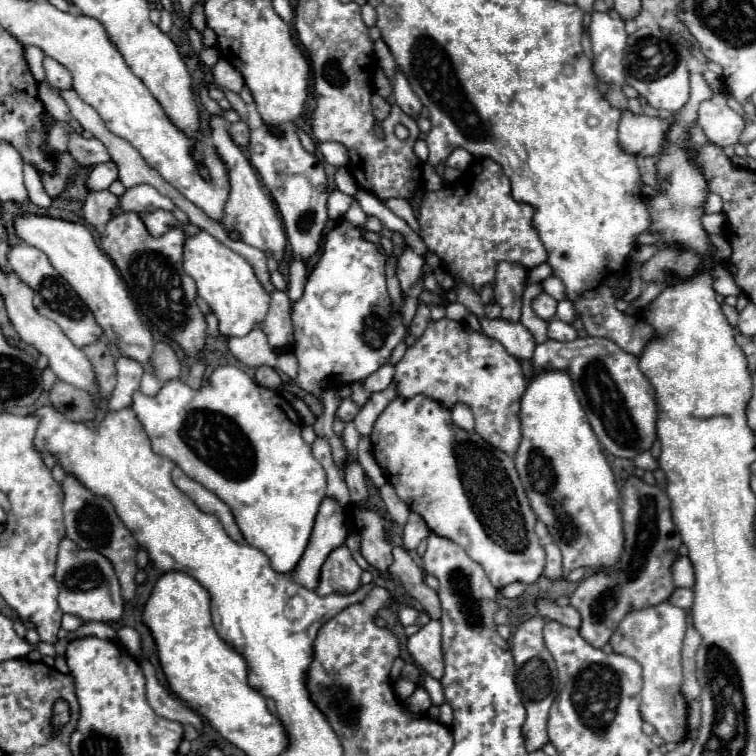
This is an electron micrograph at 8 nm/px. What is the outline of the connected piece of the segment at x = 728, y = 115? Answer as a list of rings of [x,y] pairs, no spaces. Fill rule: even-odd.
[[[718,92],[712,100],[702,102],[698,110],[698,126],[704,130],[710,142],[724,148],[738,142],[744,130],[744,120],[728,106],[724,94]]]

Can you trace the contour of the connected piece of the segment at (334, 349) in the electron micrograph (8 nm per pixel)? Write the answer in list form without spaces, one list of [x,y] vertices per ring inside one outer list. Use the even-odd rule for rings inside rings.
[[[354,200],[350,210],[344,214],[342,222],[328,232],[322,256],[304,286],[304,296],[294,304],[292,312],[294,350],[298,358],[296,384],[300,388],[330,388],[364,380],[388,362],[394,346],[404,338],[402,316],[392,308],[384,308],[392,306],[386,292],[386,276],[384,276],[386,256],[378,252],[376,244],[364,240],[362,236],[364,222],[366,214]]]

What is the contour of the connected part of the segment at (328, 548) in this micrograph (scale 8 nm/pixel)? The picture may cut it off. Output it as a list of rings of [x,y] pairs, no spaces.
[[[326,496],[320,504],[310,542],[296,568],[290,572],[290,578],[308,590],[314,590],[320,580],[322,564],[332,550],[346,542],[346,536],[348,528],[344,520],[344,508]]]

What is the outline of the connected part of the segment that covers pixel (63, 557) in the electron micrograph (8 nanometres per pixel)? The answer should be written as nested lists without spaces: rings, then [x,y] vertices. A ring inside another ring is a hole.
[[[64,538],[58,548],[56,562],[56,582],[60,588],[58,604],[62,612],[74,614],[84,622],[116,622],[124,610],[124,598],[120,594],[120,584],[116,572],[108,558],[98,550],[82,550],[70,538]],[[108,582],[108,584],[106,584]]]

